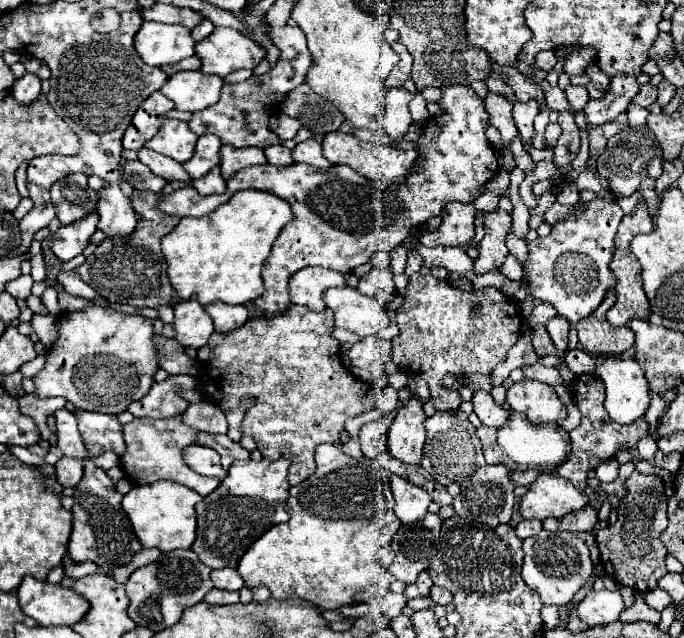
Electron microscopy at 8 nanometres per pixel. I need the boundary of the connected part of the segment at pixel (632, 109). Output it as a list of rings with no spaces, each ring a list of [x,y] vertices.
[[[631,104],[631,106],[627,108],[627,116],[629,116],[629,124],[631,124],[631,126],[645,126],[647,114],[649,114],[649,112],[647,112],[645,108],[637,106],[637,104]]]

